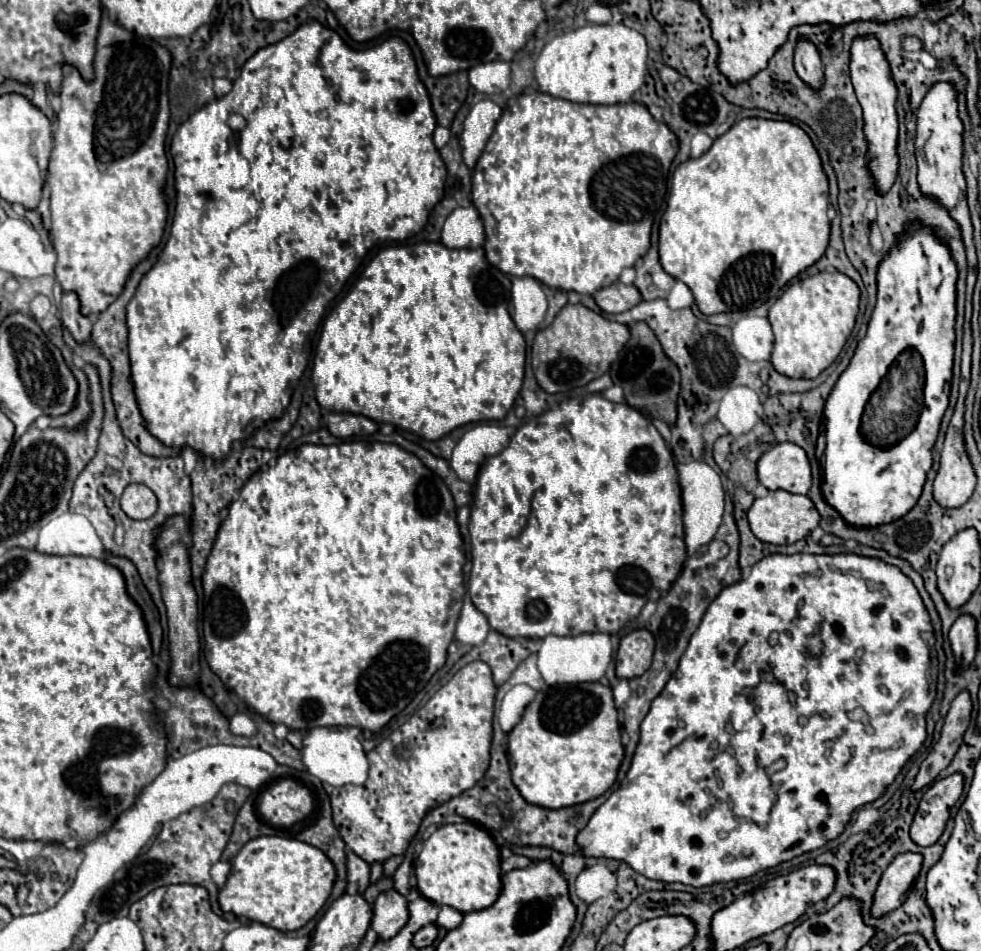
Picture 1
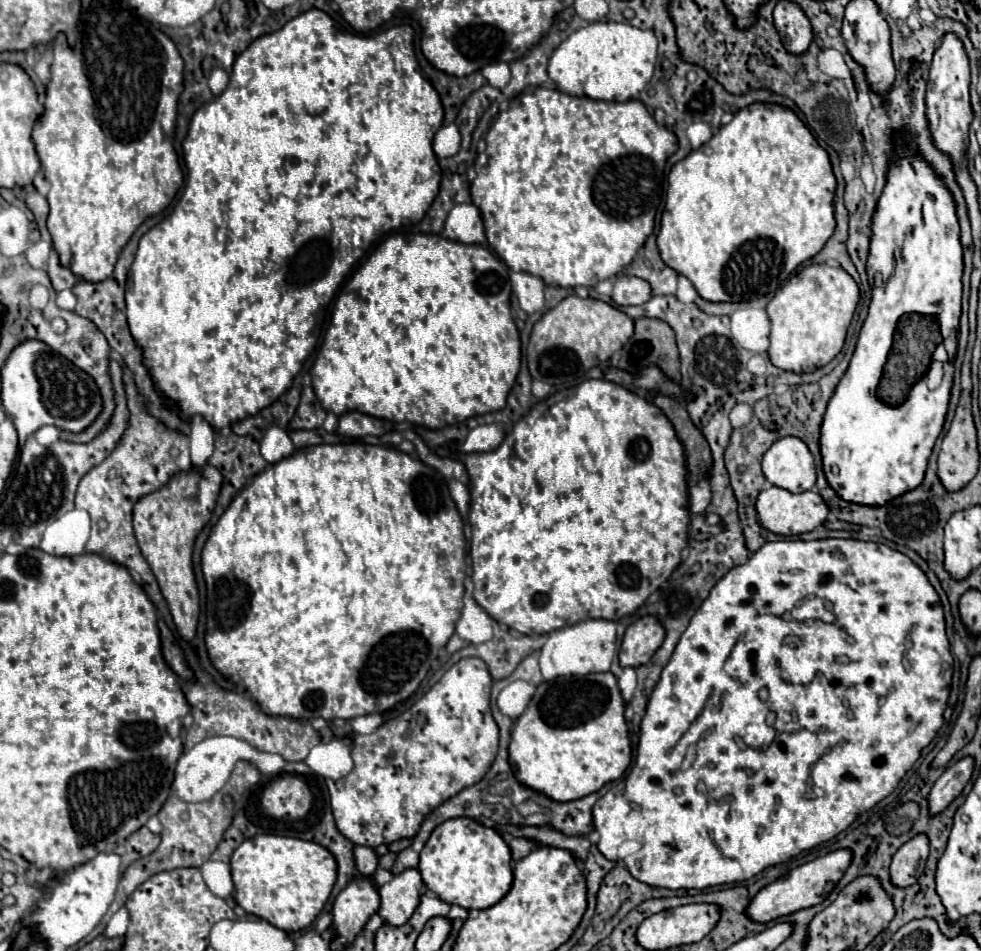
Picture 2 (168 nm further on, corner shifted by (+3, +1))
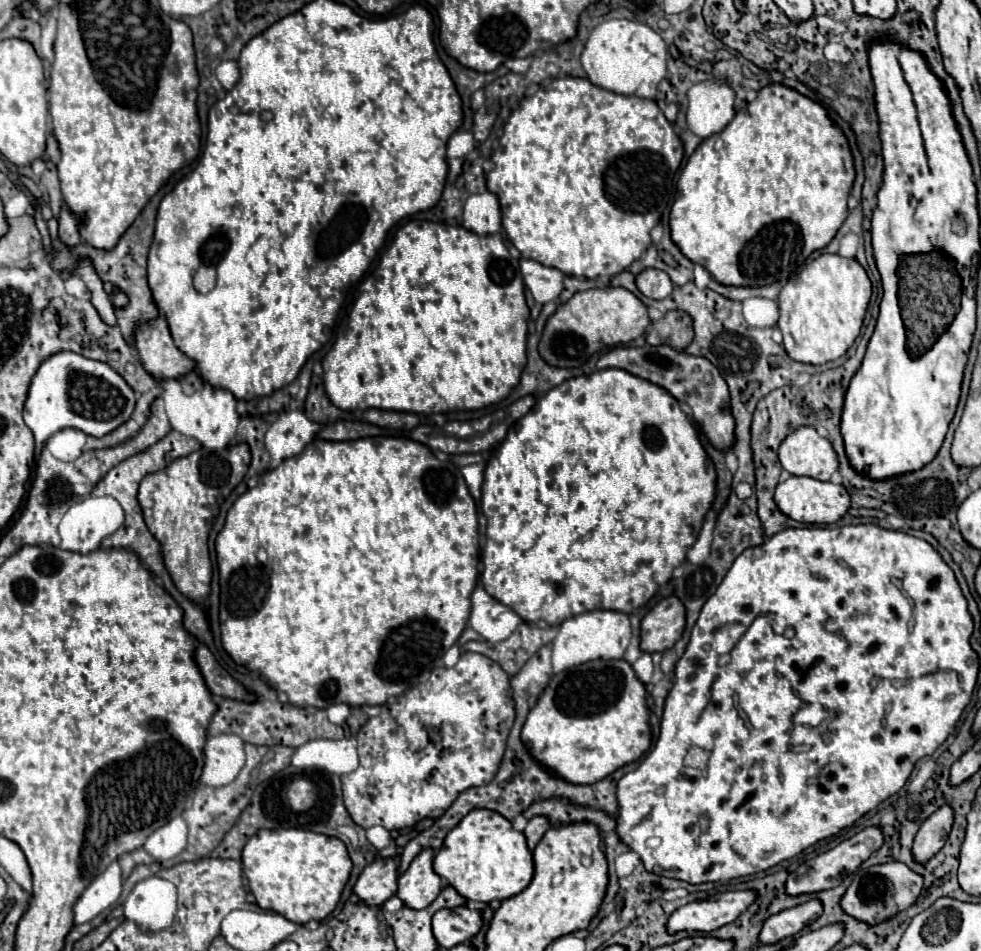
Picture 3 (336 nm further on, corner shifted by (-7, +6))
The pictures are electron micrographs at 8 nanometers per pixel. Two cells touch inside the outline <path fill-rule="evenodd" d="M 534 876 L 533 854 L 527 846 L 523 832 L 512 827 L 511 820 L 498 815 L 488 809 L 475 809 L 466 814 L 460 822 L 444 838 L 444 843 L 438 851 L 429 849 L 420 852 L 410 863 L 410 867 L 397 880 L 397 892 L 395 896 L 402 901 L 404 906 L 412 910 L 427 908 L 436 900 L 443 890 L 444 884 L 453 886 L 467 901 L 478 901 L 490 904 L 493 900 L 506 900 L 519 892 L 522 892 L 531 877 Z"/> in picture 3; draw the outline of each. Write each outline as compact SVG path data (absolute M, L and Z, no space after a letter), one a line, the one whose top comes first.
M488 809L470 811L446 834L444 843L435 851L433 868L467 901L485 905L522 892L534 876L533 854L523 832L515 830L511 820Z
M429 849L420 852L397 880L395 896L412 910L427 908L443 890L443 878L434 872L434 854Z

